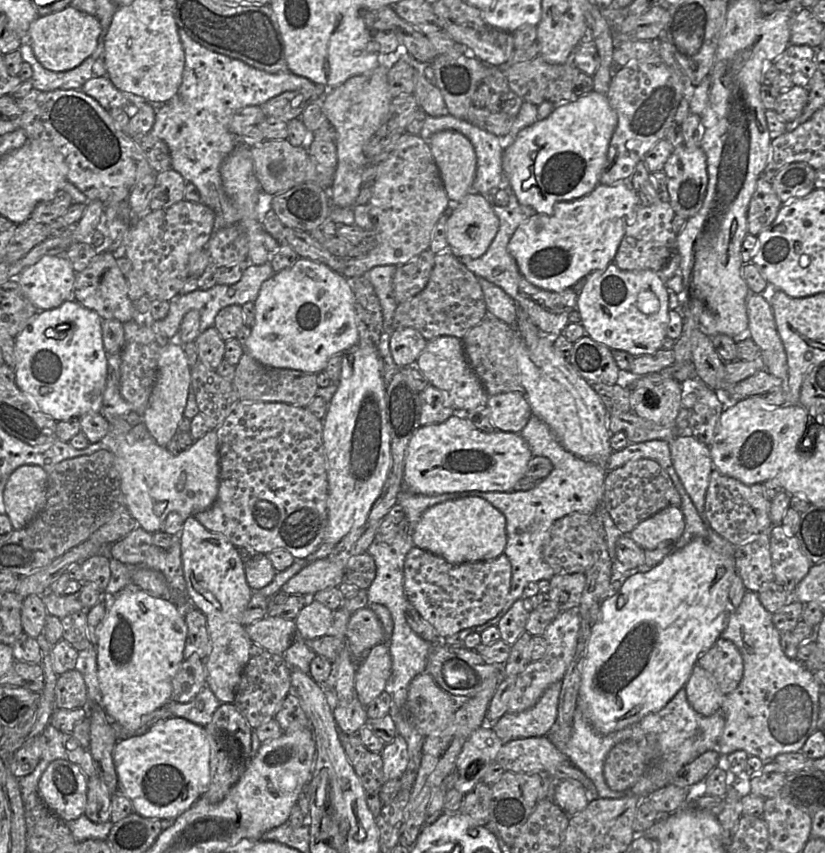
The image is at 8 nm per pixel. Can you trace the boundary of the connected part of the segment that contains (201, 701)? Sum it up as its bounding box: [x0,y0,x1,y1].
[164,685,221,728]

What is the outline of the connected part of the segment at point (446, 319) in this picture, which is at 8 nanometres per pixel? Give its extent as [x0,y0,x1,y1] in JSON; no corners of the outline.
[392,250,486,341]

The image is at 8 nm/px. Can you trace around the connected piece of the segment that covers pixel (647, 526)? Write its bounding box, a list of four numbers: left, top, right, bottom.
[627,506,685,550]

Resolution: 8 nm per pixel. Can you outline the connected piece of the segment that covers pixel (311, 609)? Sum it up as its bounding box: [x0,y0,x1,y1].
[295,598,334,640]

